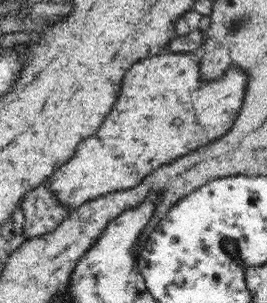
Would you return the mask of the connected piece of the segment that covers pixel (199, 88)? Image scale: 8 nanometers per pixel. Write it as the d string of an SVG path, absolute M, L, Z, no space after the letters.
M164 52L154 54L151 57L139 58L127 69L123 79L121 95L113 107L113 111L105 117L101 129L79 143L75 157L65 163L63 167L50 175L47 180L49 188L54 196L61 202L65 202L71 208L83 205L85 201L103 197L111 191L123 191L139 185L149 173L153 173L157 167L167 165L169 161L175 161L177 157L183 157L215 139L225 135L241 109L243 93L247 85L245 73L239 69L229 69L223 79L201 83L199 79L200 52Z

